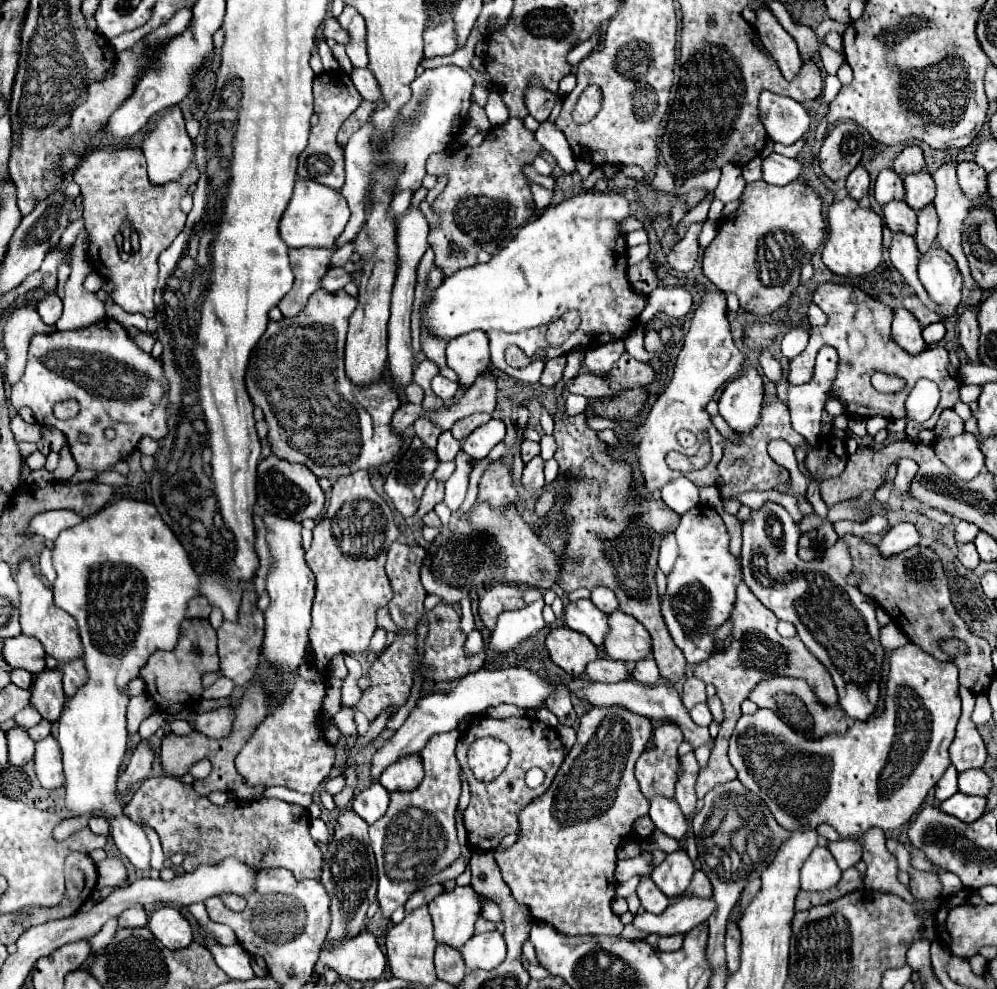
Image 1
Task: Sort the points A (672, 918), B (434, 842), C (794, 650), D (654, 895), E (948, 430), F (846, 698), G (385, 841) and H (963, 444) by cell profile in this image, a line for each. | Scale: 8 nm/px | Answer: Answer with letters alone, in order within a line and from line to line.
A
B G
C
D
E
F
H

